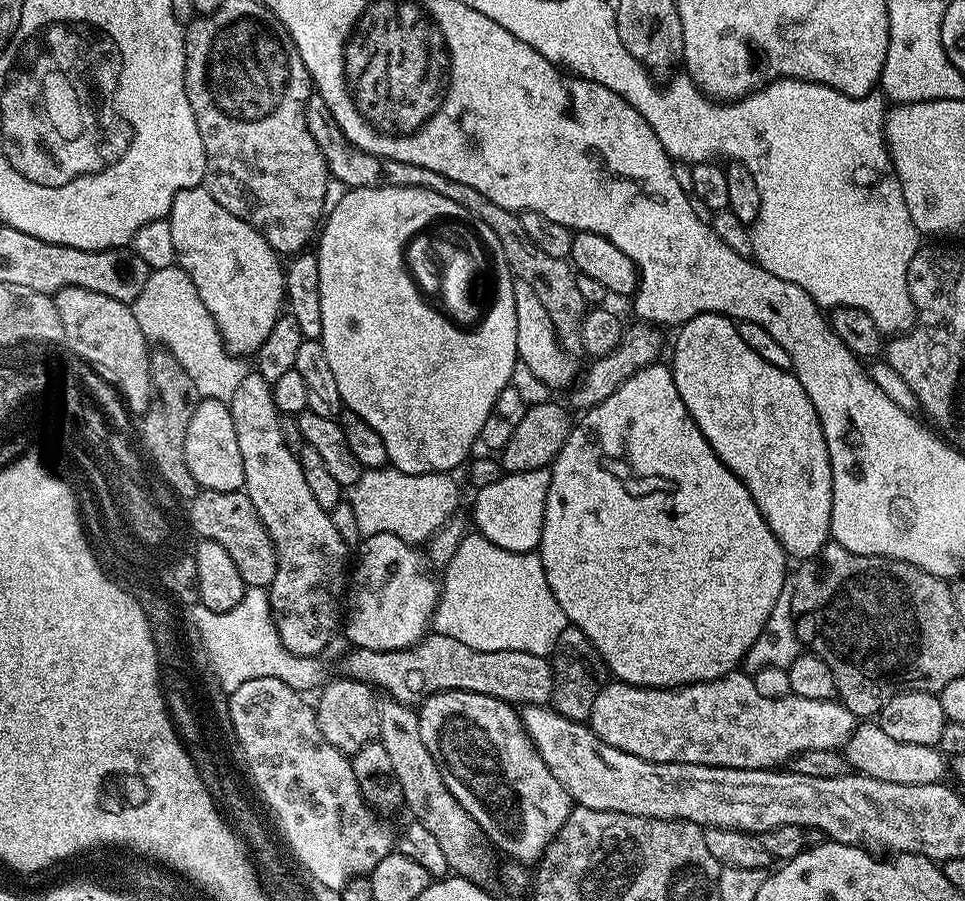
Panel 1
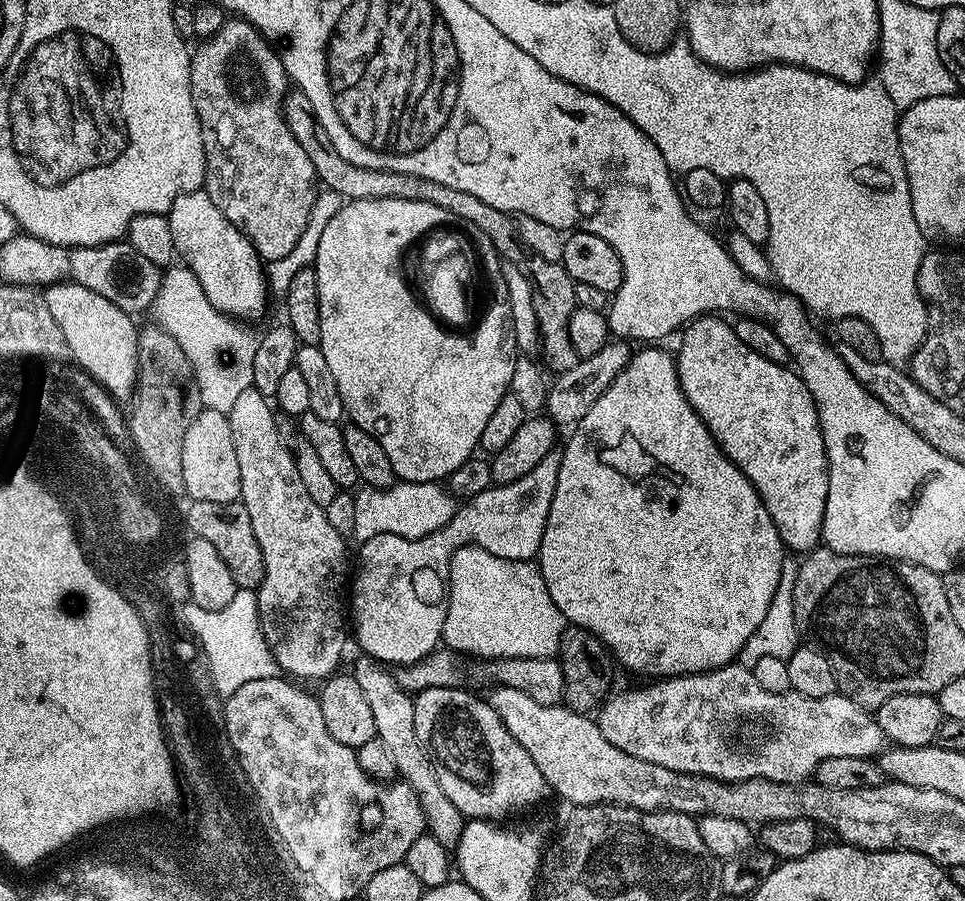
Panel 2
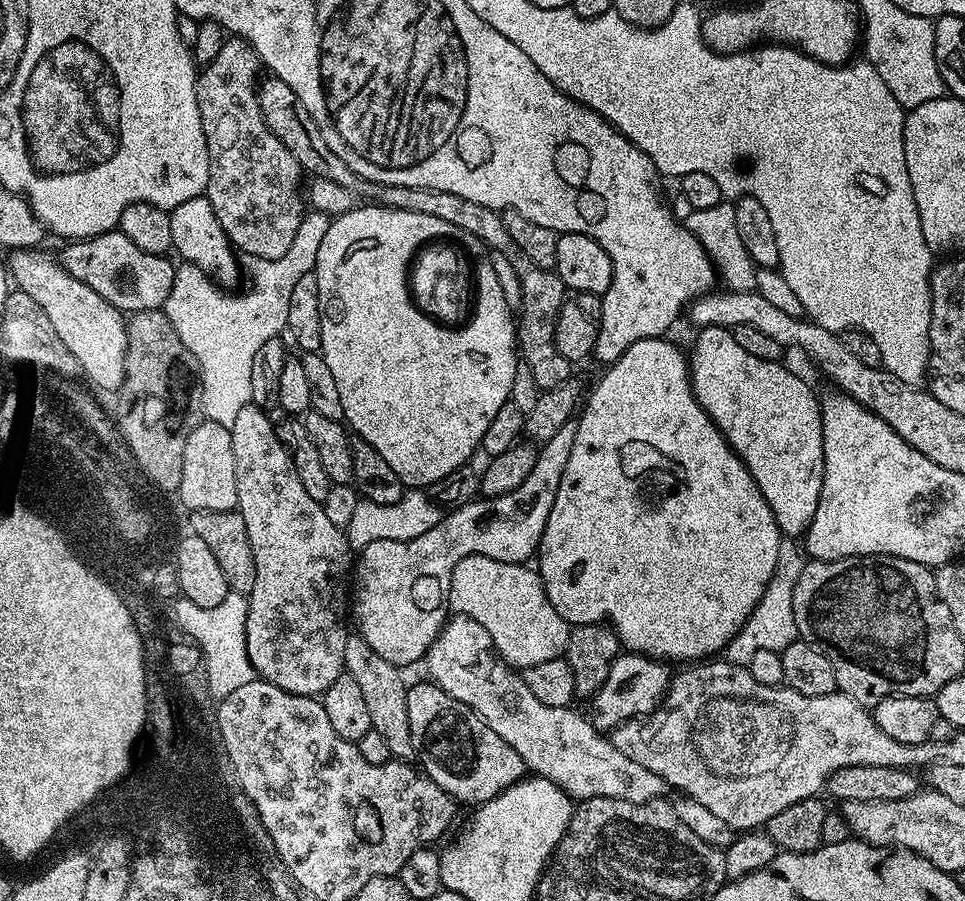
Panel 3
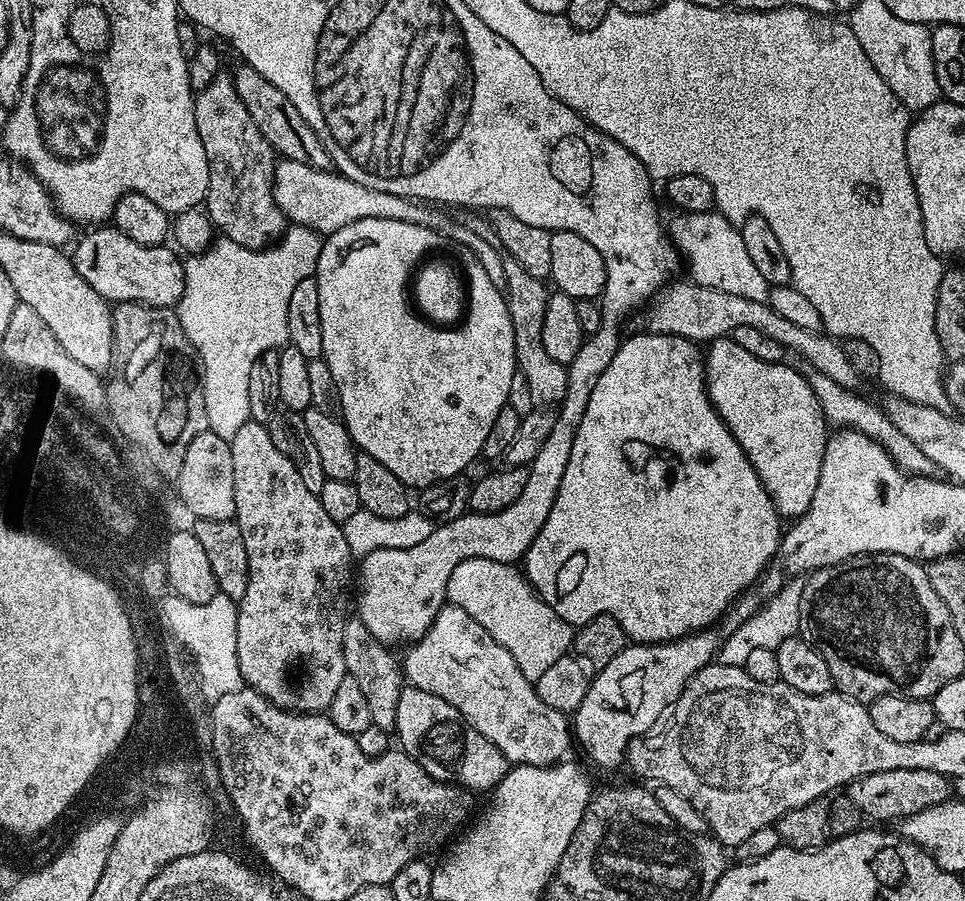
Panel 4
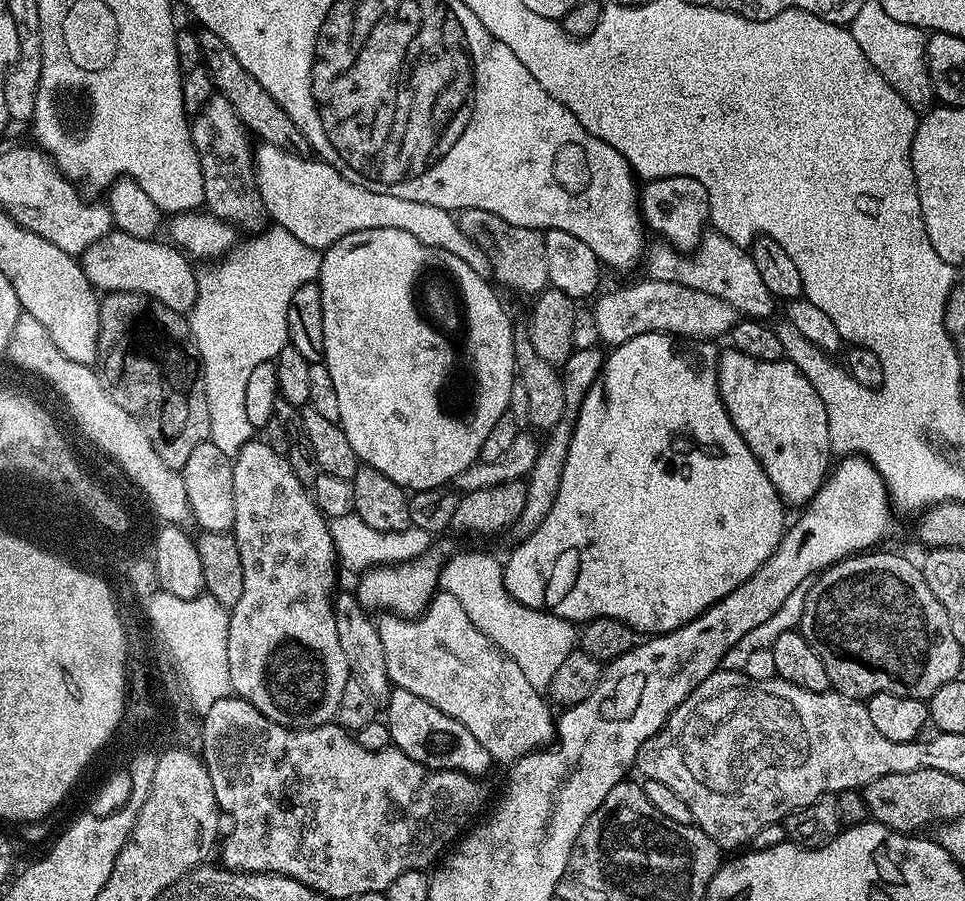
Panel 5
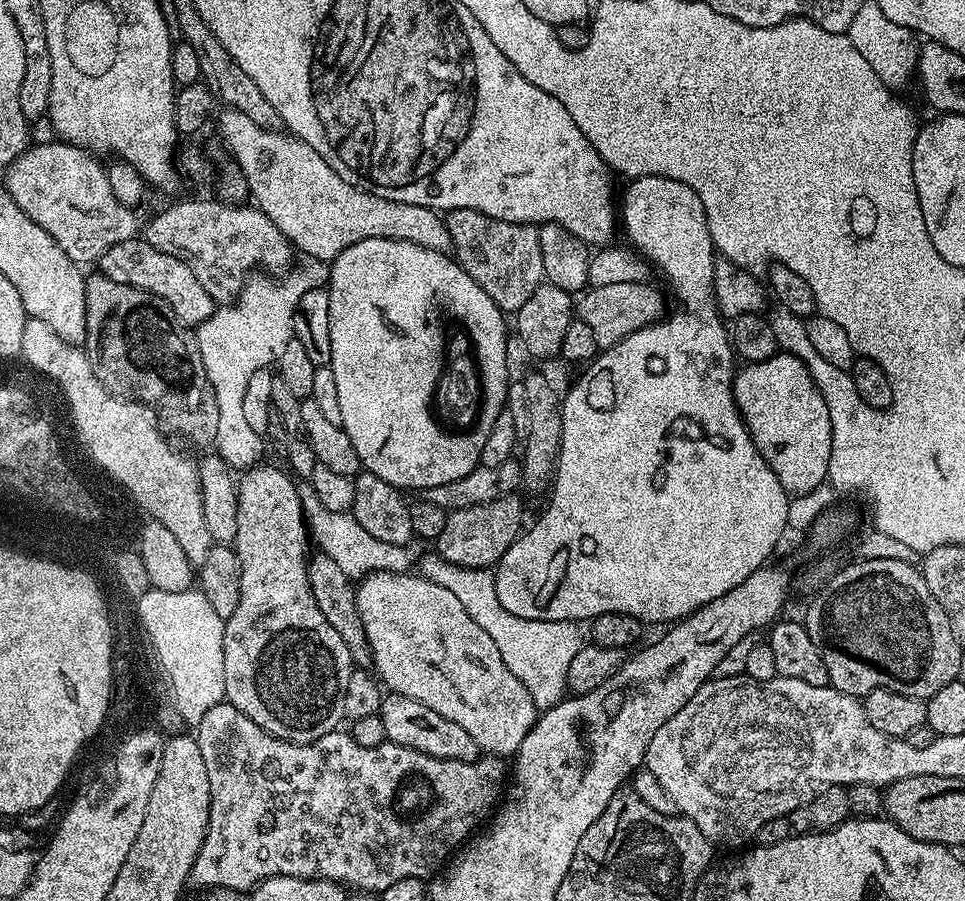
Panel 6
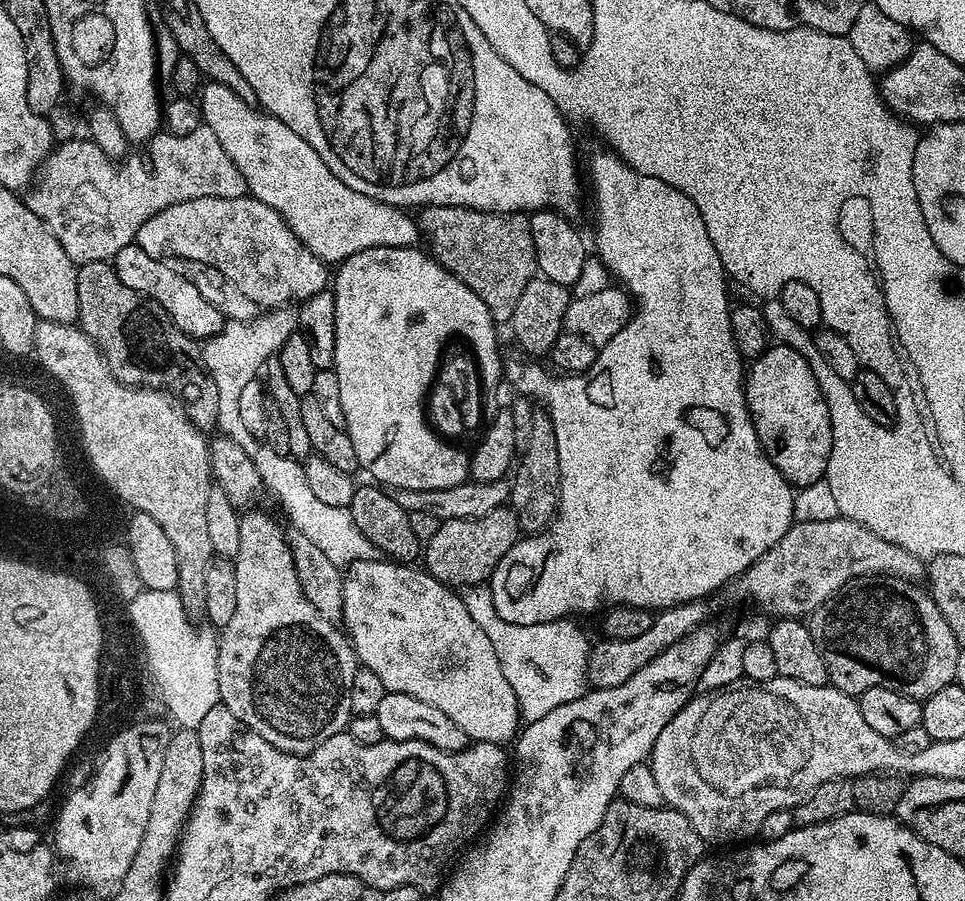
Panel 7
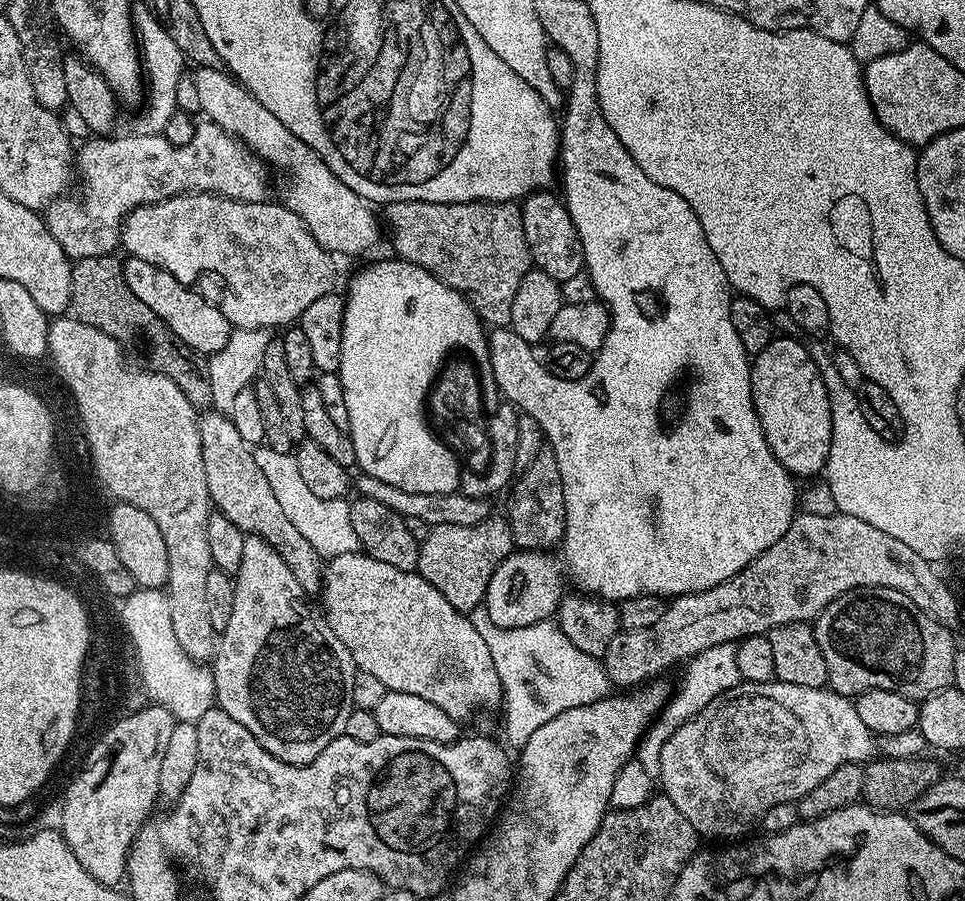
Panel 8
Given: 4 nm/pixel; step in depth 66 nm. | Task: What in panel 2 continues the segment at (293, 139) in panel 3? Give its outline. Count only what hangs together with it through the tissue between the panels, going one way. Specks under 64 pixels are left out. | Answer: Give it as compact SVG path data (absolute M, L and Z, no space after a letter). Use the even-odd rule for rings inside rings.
M292 90L285 95L284 121L298 138L302 150L306 150L306 158L314 162L317 181L327 191L337 192L345 201L365 200L366 198L410 198L414 202L434 202L434 206L442 206L442 210L450 210L450 214L458 214L458 218L466 218L466 222L474 222L490 242L494 242L497 252L507 263L518 266L522 274L532 287L534 294L534 310L538 318L538 330L540 331L539 351L544 352L542 364L549 373L559 374L572 369L582 358L574 350L570 342L570 314L576 307L576 281L566 274L561 263L546 262L546 258L538 258L533 252L525 249L520 243L520 235L516 233L516 221L511 215L494 206L486 206L482 198L474 198L474 194L466 194L466 190L454 190L450 186L442 186L442 182L430 182L430 178L414 178L414 174L398 174L386 170L370 170L362 166L354 166L354 162L346 162L338 150L326 138L326 134L320 128L320 123L312 115L312 107L306 98L298 90Z

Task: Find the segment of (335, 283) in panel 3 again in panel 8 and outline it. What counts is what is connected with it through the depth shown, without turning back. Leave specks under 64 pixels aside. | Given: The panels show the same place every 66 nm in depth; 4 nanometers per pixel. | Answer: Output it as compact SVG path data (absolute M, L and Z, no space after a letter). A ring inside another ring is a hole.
M391 258L392 260L376 260L368 264L348 284L348 292L344 296L344 321L342 322L342 350L340 351L340 367L338 375L342 382L342 390L346 394L346 414L350 414L347 433L354 442L354 454L359 471L365 476L373 476L382 482L390 482L390 486L398 486L398 490L406 490L414 494L450 494L457 491L462 484L462 465L456 458L455 452L444 443L443 439L435 431L432 432L424 425L426 409L420 405L420 396L424 396L424 388L428 388L428 380L432 380L432 372L436 372L436 364L440 364L440 356L452 348L452 344L464 344L464 348L472 348L476 352L476 360L480 360L480 377L484 380L484 400L488 400L488 414L501 403L502 397L494 382L494 374L490 366L490 354L488 353L488 337L485 325L479 314L470 306L470 302L458 290L446 286L434 274L430 274L422 266L412 264L408 260Z

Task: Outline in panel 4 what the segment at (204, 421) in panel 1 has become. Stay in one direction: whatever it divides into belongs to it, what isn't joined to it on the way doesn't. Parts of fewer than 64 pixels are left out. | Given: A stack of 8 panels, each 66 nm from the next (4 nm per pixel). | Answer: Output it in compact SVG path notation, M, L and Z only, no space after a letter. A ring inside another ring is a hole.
M205 430L186 446L186 458L182 470L174 481L178 500L184 503L188 512L193 512L196 520L231 520L236 515L234 506L234 458L230 454L229 441L218 438L210 430Z

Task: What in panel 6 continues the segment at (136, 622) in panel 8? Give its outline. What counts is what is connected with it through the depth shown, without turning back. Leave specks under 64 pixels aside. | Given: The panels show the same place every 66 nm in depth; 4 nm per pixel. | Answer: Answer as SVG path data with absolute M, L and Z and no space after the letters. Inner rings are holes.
M150 588L137 603L136 616L140 618L156 656L172 684L179 714L190 726L200 724L207 710L225 701L224 620L218 617L206 596L199 590L166 592Z

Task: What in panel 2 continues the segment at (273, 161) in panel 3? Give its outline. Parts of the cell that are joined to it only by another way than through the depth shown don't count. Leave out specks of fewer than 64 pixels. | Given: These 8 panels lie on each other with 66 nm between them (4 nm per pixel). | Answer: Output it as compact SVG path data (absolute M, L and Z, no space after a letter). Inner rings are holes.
M243 18L225 19L222 27L213 36L201 39L191 53L190 90L194 110L202 130L204 143L203 191L208 193L210 202L222 210L230 223L248 235L248 241L265 262L281 260L298 246L298 238L308 225L310 210L318 195L318 181L314 162L306 158L306 150L290 134L284 121L282 107L290 81L284 72L277 49L260 35L251 22Z

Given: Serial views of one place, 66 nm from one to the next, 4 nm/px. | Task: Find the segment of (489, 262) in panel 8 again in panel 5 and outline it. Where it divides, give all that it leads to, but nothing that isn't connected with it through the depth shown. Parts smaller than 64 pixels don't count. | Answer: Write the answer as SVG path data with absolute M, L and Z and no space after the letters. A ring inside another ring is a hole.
M461 208L458 219L460 229L479 248L486 250L492 267L491 279L501 289L509 288L512 292L525 292L528 298L532 298L549 287L548 271L546 270L546 242L541 229L514 226L510 222L498 218L498 214L490 214L486 210L474 210L473 208Z

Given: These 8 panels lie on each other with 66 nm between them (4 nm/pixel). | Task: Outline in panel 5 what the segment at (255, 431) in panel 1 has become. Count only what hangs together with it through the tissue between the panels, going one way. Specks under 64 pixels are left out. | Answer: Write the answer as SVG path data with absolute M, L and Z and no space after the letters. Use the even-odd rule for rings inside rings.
M259 438L249 440L232 462L232 473L234 474L234 526L231 533L238 542L238 554L242 558L242 598L238 598L238 602L228 613L227 657L229 658L230 682L232 683L232 692L242 697L246 702L250 702L250 706L254 706L254 710L258 710L270 722L278 722L287 728L317 728L335 721L338 701L342 699L342 690L350 679L348 655L342 650L342 645L338 643L338 629L334 626L332 602L334 593L337 591L336 572L338 573L338 561L332 535L328 529L330 520L329 517L322 515L318 510L311 491L302 482L298 482L298 474L294 474L294 470L290 470L290 462L286 462L286 458L282 458L282 454L275 452L271 444L263 439L260 440Z

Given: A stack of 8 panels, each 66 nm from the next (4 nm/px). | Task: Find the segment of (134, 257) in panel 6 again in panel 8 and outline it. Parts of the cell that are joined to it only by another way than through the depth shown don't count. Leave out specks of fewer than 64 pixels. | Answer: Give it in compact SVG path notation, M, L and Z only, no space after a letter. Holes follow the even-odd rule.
M128 256L123 265L126 286L130 286L134 298L146 302L146 306L150 306L150 310L154 310L154 314L158 314L158 318L162 318L162 322L166 322L170 330L174 330L174 334L182 343L199 352L204 358L212 356L222 350L222 346L226 346L234 329L231 322L224 317L224 309L219 303L212 301L211 304L210 301L203 300L198 293L192 292L196 290L178 282L174 274L144 261L143 258Z

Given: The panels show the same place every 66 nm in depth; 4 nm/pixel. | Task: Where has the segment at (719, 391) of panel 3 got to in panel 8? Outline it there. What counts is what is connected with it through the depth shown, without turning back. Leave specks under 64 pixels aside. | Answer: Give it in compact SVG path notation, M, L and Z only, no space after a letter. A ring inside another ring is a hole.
M777 335L751 361L752 401L774 458L793 478L819 477L830 454L830 398L811 351L791 335Z

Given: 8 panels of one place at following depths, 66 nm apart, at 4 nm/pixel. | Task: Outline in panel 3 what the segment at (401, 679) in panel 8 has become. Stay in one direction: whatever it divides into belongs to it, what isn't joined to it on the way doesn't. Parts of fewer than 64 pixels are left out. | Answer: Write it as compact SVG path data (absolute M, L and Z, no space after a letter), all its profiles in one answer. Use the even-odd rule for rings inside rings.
M453 615L445 623L444 629L430 646L426 657L428 664L427 679L437 684L442 691L450 694L450 698L458 698L466 706L470 706L483 718L486 726L506 742L506 746L514 746L518 756L522 758L525 769L529 773L544 776L554 782L573 801L583 802L590 798L622 798L626 802L646 802L658 800L669 791L669 785L654 770L646 770L646 766L638 766L631 758L626 758L618 746L614 746L611 739L599 729L593 727L587 715L579 716L575 707L559 708L546 706L546 702L538 702L534 694L530 694L530 686L526 686L523 675L517 674L509 665L505 664L492 649L492 639L474 618Z

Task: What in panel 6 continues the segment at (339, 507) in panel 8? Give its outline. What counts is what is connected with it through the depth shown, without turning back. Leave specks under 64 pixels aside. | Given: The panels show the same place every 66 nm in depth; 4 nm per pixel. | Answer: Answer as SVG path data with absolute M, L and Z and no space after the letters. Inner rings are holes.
M311 486L300 488L300 501L304 507L304 519L308 526L311 539L316 540L319 551L325 552L334 563L354 582L359 581L372 572L408 572L411 564L420 556L419 543L409 542L407 544L391 544L390 542L378 542L373 538L359 522L352 516L351 512L335 512L326 510L322 502L314 494Z

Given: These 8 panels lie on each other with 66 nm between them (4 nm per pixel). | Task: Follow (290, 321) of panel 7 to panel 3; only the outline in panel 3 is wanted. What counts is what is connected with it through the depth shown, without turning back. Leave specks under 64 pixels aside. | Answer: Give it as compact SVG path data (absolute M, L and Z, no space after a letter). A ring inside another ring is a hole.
M309 211L298 226L298 234L294 234L294 242L280 260L252 260L246 272L252 275L252 289L241 296L232 296L231 291L222 291L221 285L215 283L211 276L206 275L198 266L181 263L174 274L174 286L170 286L170 296L166 298L162 311L174 326L178 338L200 367L200 389L202 390L203 419L213 420L219 424L231 425L238 413L248 404L250 398L250 365L254 362L254 354L266 342L277 339L287 329L290 314L290 294L302 274L313 271L318 258L318 246L322 246L322 238L326 238L326 230L330 217L324 212Z

